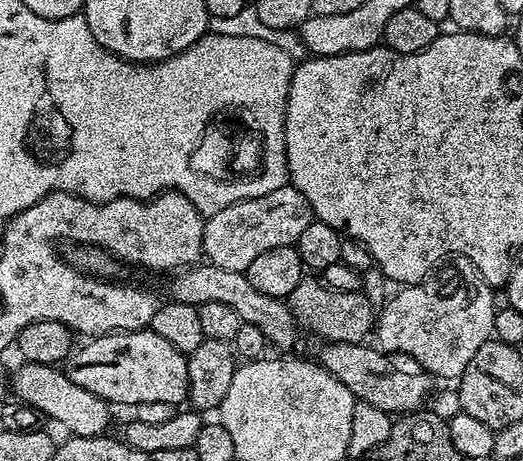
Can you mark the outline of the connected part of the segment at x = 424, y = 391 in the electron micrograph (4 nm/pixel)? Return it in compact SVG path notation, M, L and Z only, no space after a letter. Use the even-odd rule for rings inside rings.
M367 343L359 344L329 344L323 345L318 363L350 390L361 404L378 406L378 410L389 414L415 412L425 407L426 401L433 395L433 377L423 370L407 372L404 368L395 368L389 357L379 347L367 348Z

